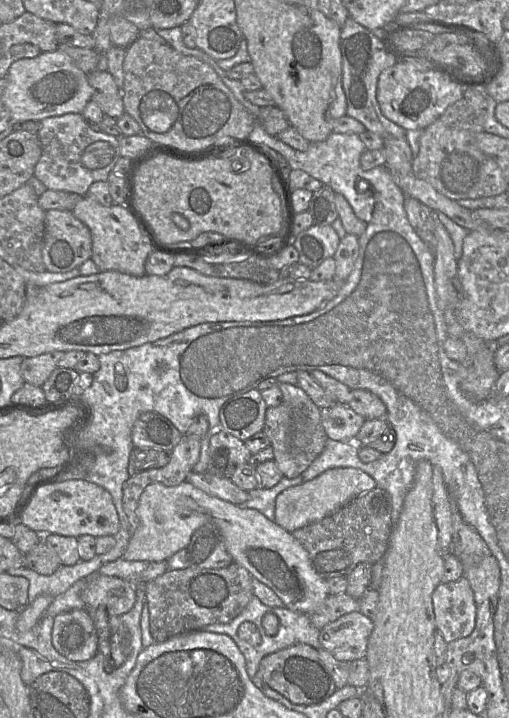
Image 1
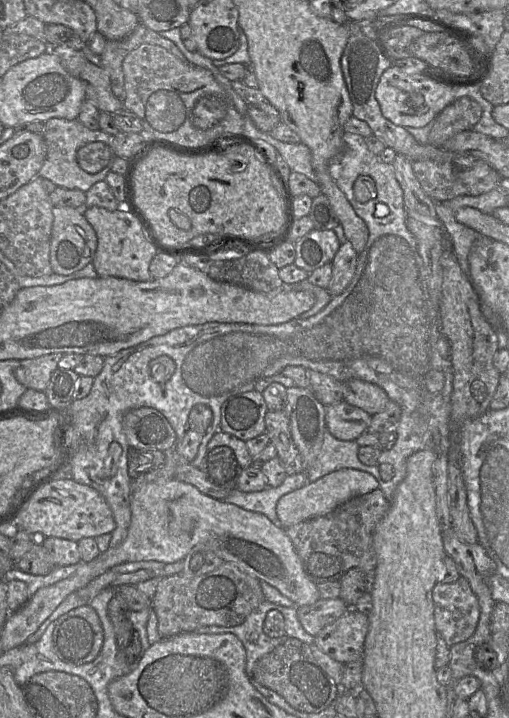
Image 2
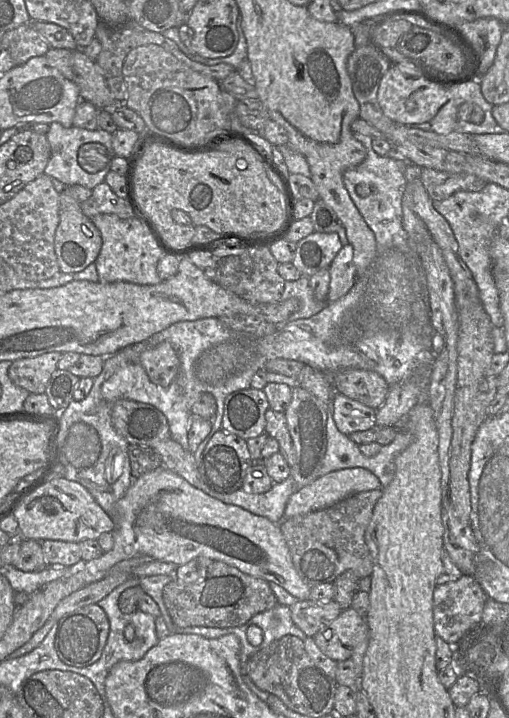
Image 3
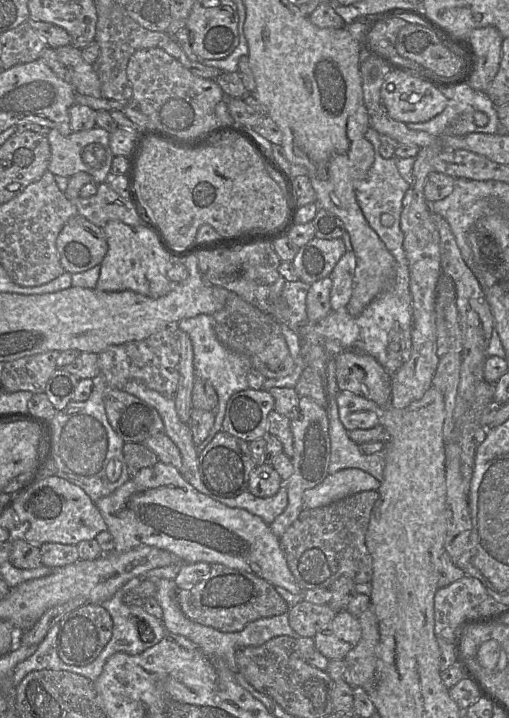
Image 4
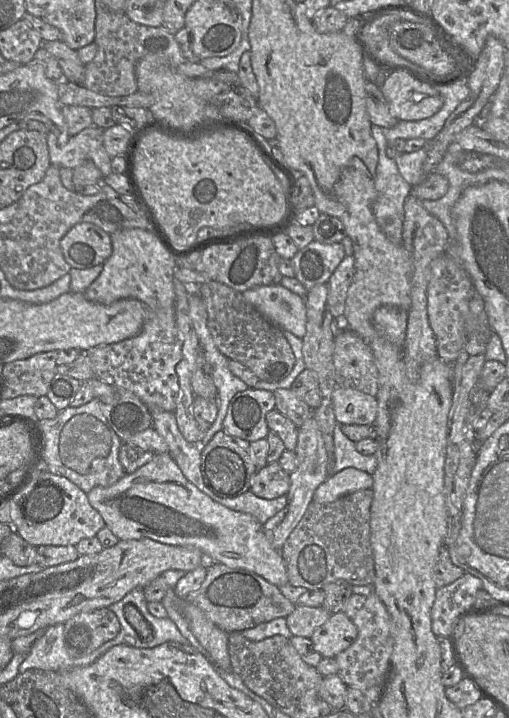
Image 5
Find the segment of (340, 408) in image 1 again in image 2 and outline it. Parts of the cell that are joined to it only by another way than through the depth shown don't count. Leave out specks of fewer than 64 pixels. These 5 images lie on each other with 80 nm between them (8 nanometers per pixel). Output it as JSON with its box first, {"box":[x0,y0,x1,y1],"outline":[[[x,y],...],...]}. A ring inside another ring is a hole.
{"box":[326,400,371,440],"outline":[[[344,400],[326,406],[326,428],[339,440],[356,440],[367,431],[371,419],[370,414]]]}

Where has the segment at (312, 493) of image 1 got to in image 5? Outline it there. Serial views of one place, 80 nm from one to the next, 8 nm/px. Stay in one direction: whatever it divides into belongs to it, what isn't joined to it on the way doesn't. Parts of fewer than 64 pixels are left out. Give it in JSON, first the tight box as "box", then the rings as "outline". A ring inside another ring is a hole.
{"box":[313,468,372,503],"outline":[[[345,468],[330,475],[315,491],[313,502],[331,503],[348,495],[364,489],[372,489],[372,475],[357,468]]]}

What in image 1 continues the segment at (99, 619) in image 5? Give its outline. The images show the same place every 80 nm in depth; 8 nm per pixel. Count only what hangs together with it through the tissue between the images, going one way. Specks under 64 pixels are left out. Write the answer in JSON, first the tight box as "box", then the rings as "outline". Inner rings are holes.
{"box":[52,609,98,661],"outline":[[[76,609],[54,618],[52,644],[73,661],[86,661],[98,651],[98,636],[88,610]]]}

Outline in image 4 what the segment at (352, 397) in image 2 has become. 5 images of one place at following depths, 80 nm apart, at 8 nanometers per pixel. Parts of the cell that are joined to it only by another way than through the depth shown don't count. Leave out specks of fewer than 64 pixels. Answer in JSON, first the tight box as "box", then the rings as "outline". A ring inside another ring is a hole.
{"box":[335,351,391,409],"outline":[[[343,351],[335,357],[340,391],[349,391],[373,401],[381,409],[390,404],[391,375],[372,356]]]}

